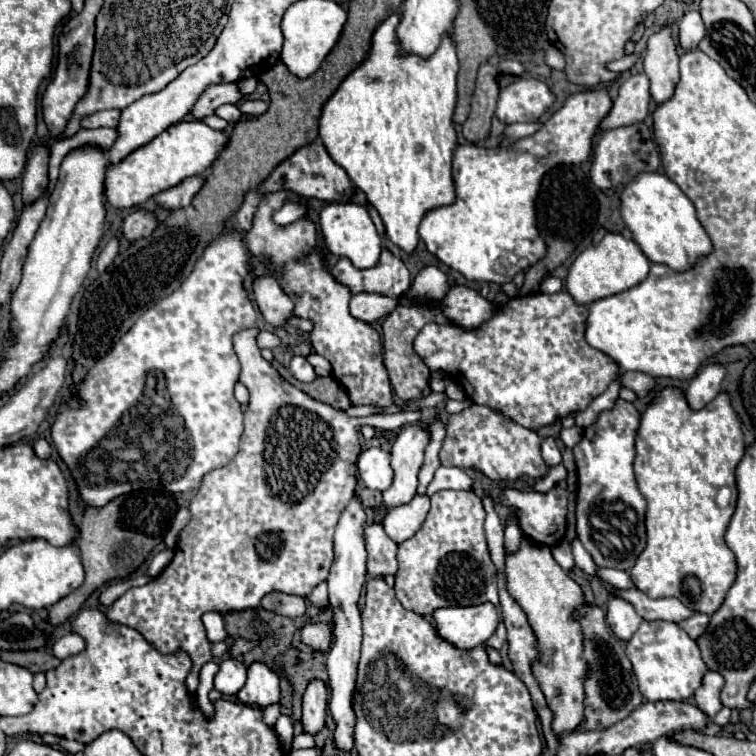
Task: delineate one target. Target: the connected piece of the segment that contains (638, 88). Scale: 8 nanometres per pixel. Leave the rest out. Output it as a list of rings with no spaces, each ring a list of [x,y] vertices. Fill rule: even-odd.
[[[645,74],[629,76],[619,88],[619,96],[613,102],[609,116],[601,122],[601,130],[643,122],[649,112],[649,104],[651,104],[649,78]]]

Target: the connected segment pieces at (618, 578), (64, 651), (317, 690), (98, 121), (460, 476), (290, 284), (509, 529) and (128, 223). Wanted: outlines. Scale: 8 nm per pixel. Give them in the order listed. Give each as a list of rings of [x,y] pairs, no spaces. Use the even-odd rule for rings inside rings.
[[[597,568],[597,576],[601,580],[605,580],[607,584],[615,586],[615,588],[627,588],[627,586],[633,586],[631,582],[631,576],[627,572],[621,572],[621,570],[613,570],[613,568]]]
[[[65,634],[53,644],[53,654],[55,654],[55,658],[65,660],[67,656],[79,654],[83,650],[83,646],[85,646],[83,638],[79,638],[77,634]]]
[[[313,680],[303,696],[303,732],[315,736],[323,730],[327,718],[327,686],[321,680]]]
[[[101,110],[101,112],[95,112],[91,116],[87,116],[81,126],[83,128],[115,128],[117,122],[119,122],[119,116],[121,112],[119,110]]]
[[[439,466],[439,470],[435,472],[433,482],[427,488],[427,494],[433,496],[437,490],[443,488],[451,488],[451,490],[473,490],[473,478],[461,470],[461,468],[447,468],[447,466]]]
[[[277,192],[263,198],[255,212],[253,228],[247,234],[249,250],[255,256],[269,256],[269,262],[275,268],[277,282],[281,282],[283,290],[291,294],[291,300],[295,302],[295,314],[315,324],[311,332],[311,344],[319,356],[331,362],[333,378],[349,392],[353,404],[391,406],[391,384],[387,368],[383,364],[379,334],[373,326],[351,318],[351,292],[347,290],[347,286],[339,286],[335,278],[331,278],[331,272],[323,266],[321,254],[315,246],[315,224],[311,224],[307,218],[287,228],[271,222],[271,214],[285,202],[285,198],[299,196],[291,192]]]
[[[509,516],[505,522],[505,546],[507,552],[515,552],[519,548],[519,542],[523,538],[523,532],[519,528],[519,522],[515,516]]]
[[[137,210],[123,220],[123,236],[127,240],[139,240],[143,236],[149,236],[151,230],[155,230],[155,226],[157,226],[157,220],[153,214],[145,210]]]

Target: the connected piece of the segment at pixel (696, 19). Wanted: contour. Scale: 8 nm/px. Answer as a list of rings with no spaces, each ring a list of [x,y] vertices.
[[[689,10],[683,14],[679,22],[679,46],[683,50],[693,50],[705,36],[705,26],[701,14],[697,10]]]

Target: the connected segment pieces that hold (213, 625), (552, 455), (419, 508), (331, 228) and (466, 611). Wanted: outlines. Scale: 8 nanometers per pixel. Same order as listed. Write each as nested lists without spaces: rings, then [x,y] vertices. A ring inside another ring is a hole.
[[[205,612],[201,616],[201,622],[205,626],[207,632],[207,640],[209,642],[221,642],[225,640],[225,630],[223,630],[223,620],[217,612]]]
[[[545,438],[543,440],[543,446],[541,446],[541,454],[543,454],[543,460],[547,462],[547,466],[557,466],[561,464],[561,452],[555,444],[553,438]]]
[[[427,494],[415,496],[411,502],[393,508],[385,516],[385,522],[383,522],[385,534],[397,544],[405,542],[421,528],[427,512],[429,512],[429,496]]]
[[[329,204],[321,210],[319,214],[319,226],[323,232],[323,240],[325,246],[331,254],[339,256],[339,258],[349,258],[353,262],[355,268],[359,270],[367,270],[373,268],[379,262],[379,254],[381,254],[381,238],[375,230],[375,224],[371,222],[371,216],[367,212],[365,206],[359,204]]]
[[[491,602],[477,606],[439,608],[435,610],[433,618],[439,636],[461,650],[483,646],[499,624],[499,612]]]

